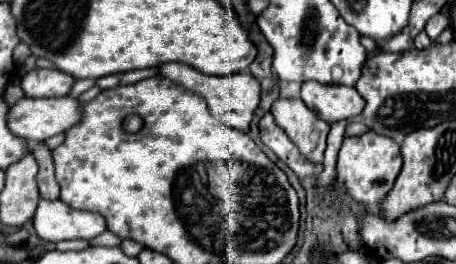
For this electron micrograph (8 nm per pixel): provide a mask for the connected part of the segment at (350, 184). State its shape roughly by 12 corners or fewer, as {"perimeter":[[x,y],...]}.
{"perimeter":[[347,136],[335,182],[377,208],[401,170],[399,144]]}

